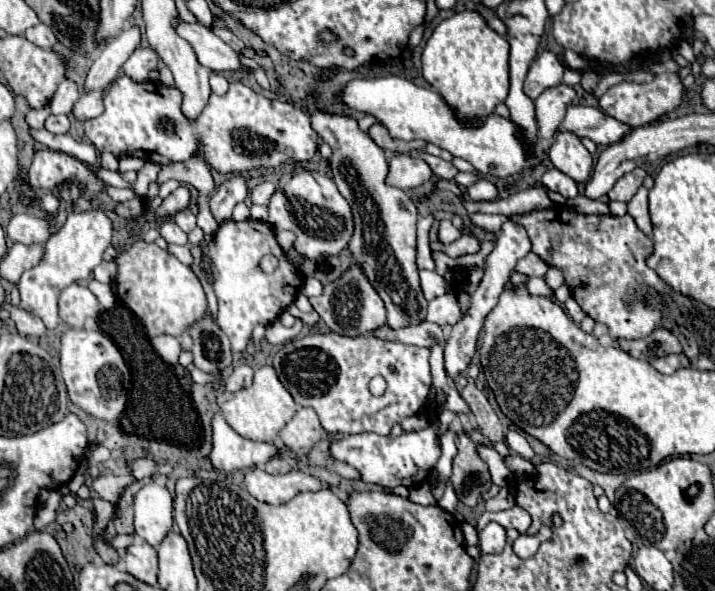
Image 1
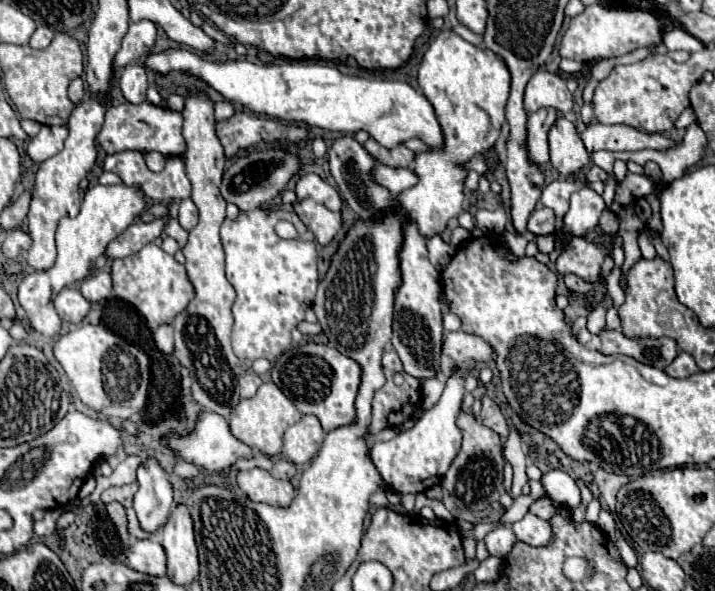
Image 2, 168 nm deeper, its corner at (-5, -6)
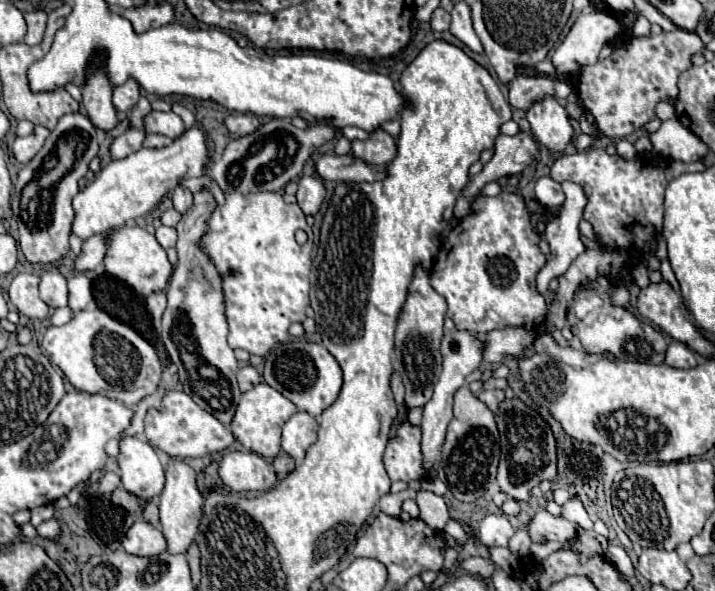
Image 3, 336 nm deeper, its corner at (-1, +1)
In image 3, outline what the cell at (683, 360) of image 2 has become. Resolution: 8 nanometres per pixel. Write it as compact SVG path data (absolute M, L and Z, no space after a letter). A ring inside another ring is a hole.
M673 341L673 343L669 345L669 349L667 349L665 363L667 363L669 367L689 369L689 367L695 367L695 365L697 365L697 359L695 359L695 353L693 353L685 343Z

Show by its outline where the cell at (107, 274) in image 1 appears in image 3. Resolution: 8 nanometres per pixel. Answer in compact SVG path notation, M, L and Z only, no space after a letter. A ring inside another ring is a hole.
M75 273L69 279L69 307L81 311L93 301L93 281L85 273Z

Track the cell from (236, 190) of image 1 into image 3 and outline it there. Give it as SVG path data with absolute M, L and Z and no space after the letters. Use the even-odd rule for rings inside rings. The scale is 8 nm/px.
M275 119L261 125L255 133L231 141L223 155L215 159L209 175L225 193L239 191L241 195L249 195L259 191L281 191L301 173L307 157L311 157L325 141L333 139L333 135L329 125L297 129L291 119Z

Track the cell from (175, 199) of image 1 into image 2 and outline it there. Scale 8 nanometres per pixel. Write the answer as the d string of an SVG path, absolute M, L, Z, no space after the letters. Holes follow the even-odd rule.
M165 216L157 218L153 222L135 222L131 224L123 234L119 234L107 248L105 248L105 256L107 258L125 258L135 254L137 250L141 250L145 244L153 242L165 226Z

